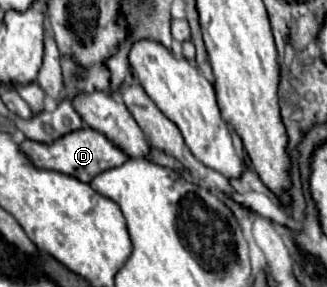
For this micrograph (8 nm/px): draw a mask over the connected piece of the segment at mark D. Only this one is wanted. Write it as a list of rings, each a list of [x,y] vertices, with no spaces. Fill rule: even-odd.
[[[85,126],[81,130],[75,130],[75,132],[69,132],[57,140],[53,140],[51,144],[43,144],[43,142],[37,142],[37,140],[29,140],[25,138],[21,144],[19,144],[21,152],[31,160],[31,164],[35,168],[45,168],[45,170],[57,170],[61,174],[67,174],[67,176],[73,176],[81,182],[91,182],[97,174],[109,170],[109,168],[115,168],[115,166],[121,166],[127,156],[115,148],[103,134],[99,134],[97,130]]]

